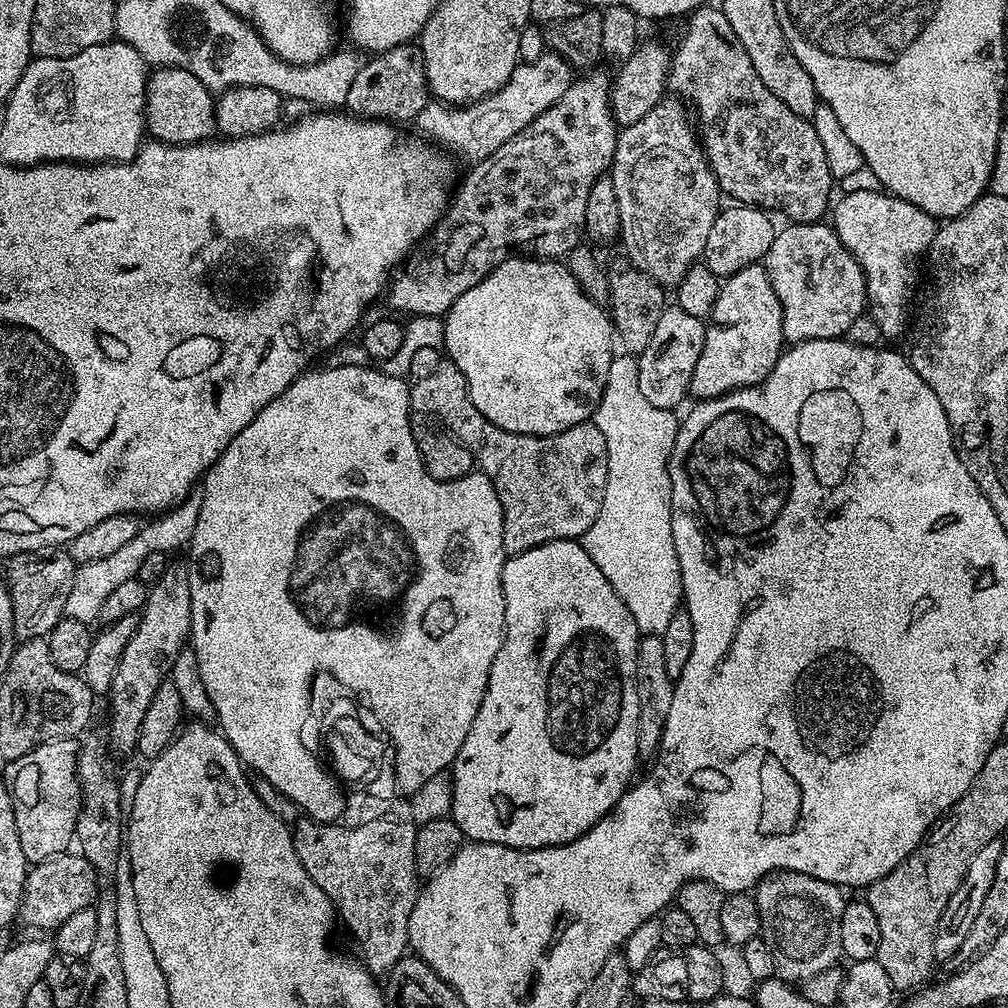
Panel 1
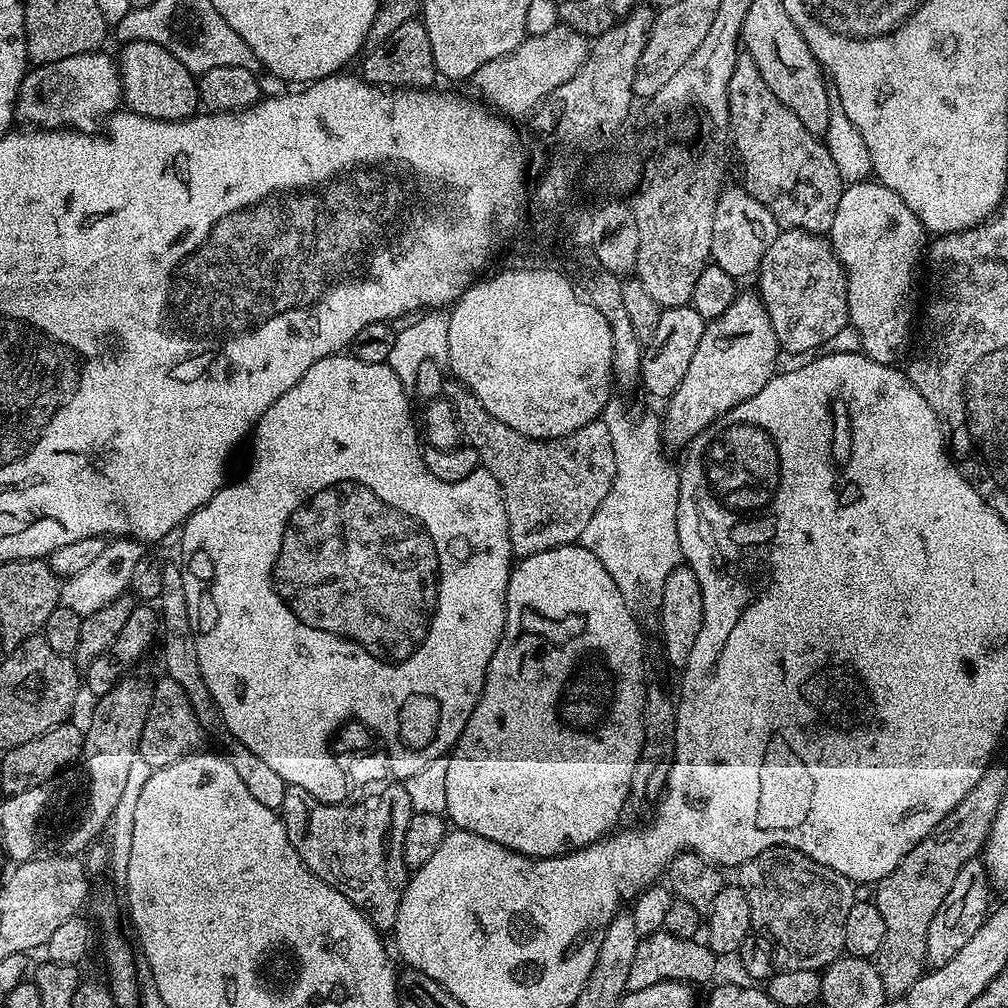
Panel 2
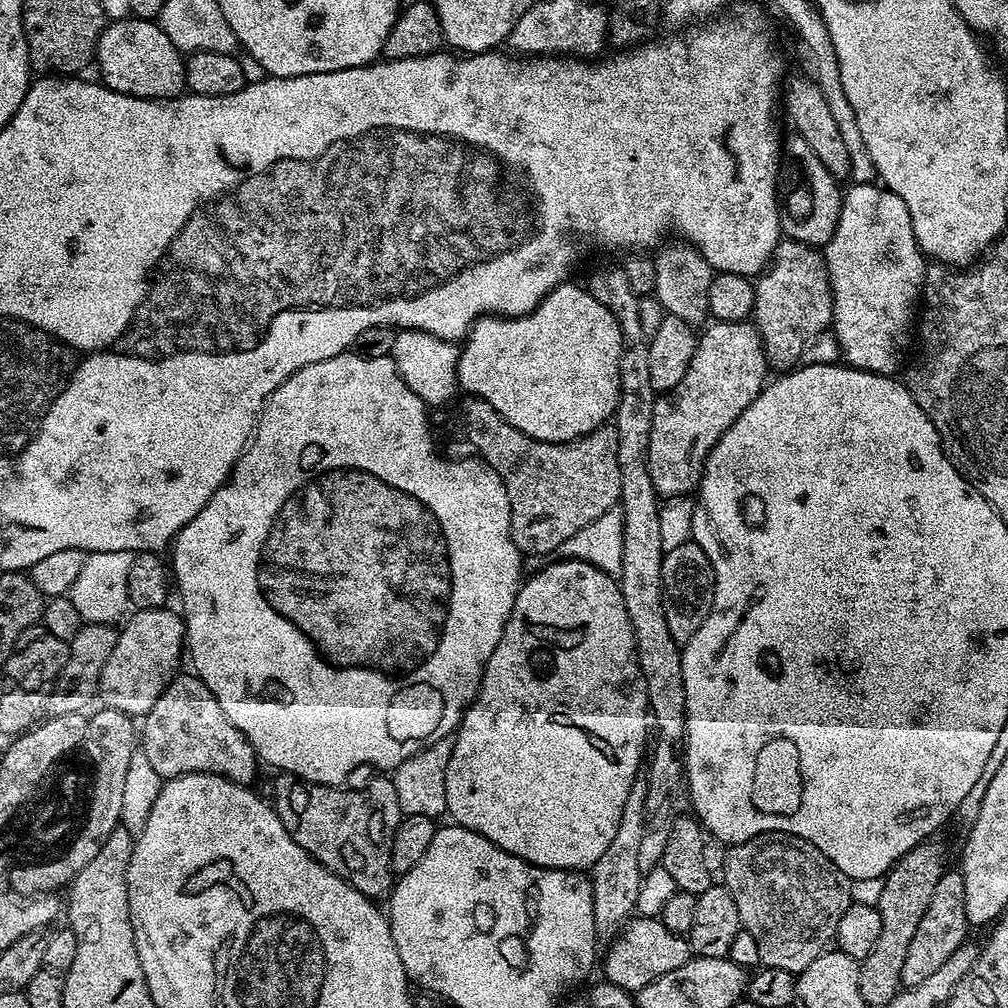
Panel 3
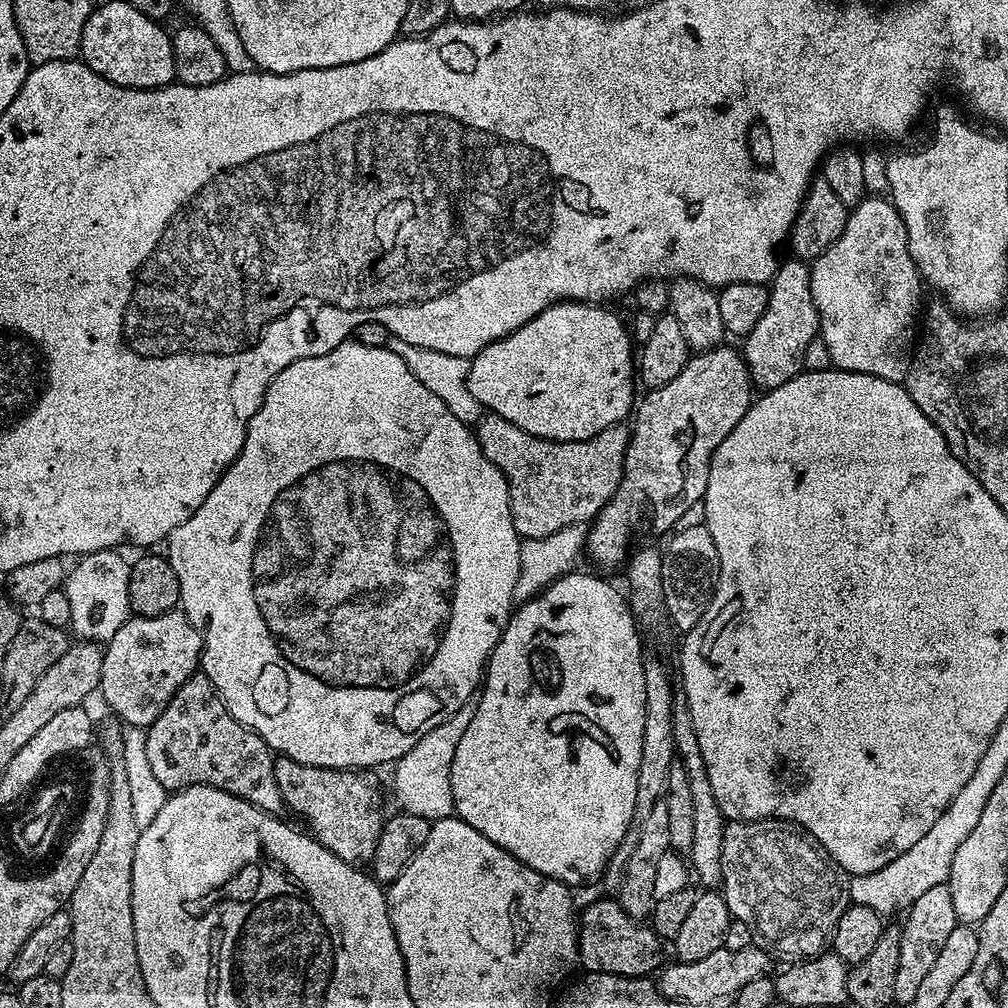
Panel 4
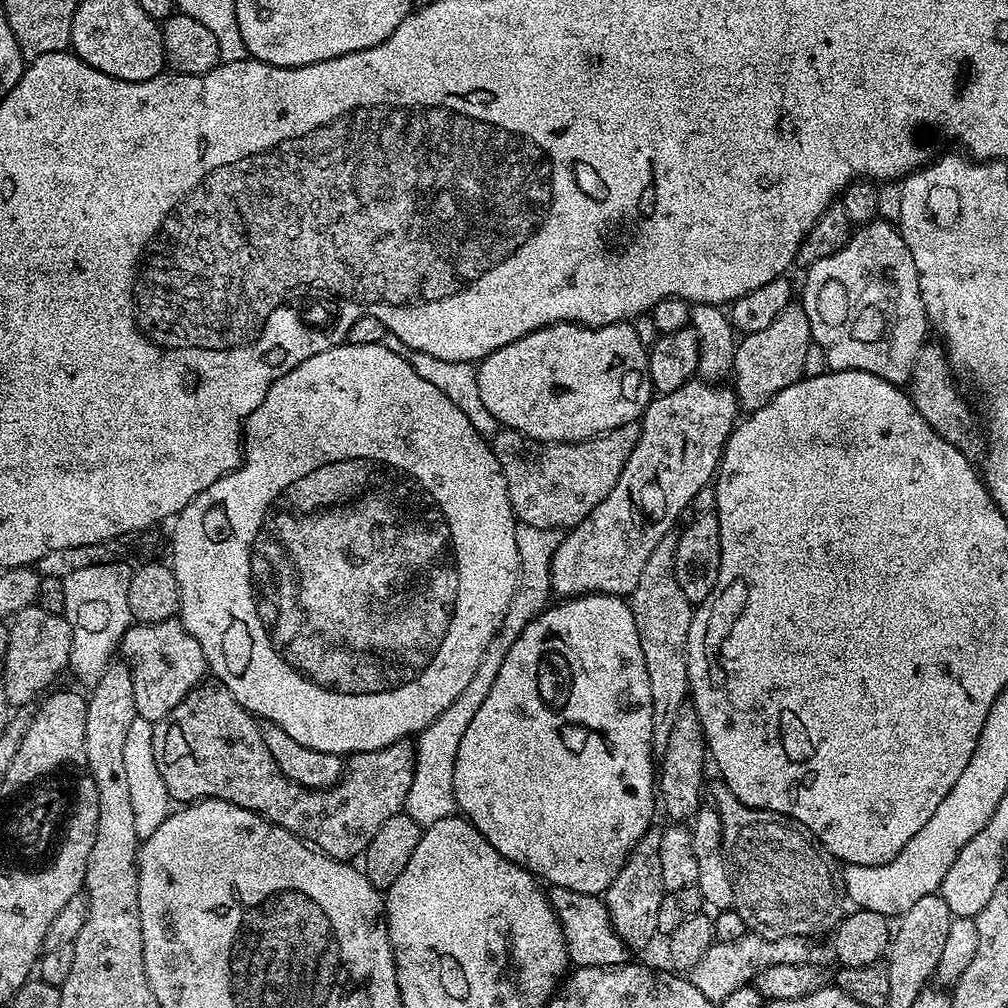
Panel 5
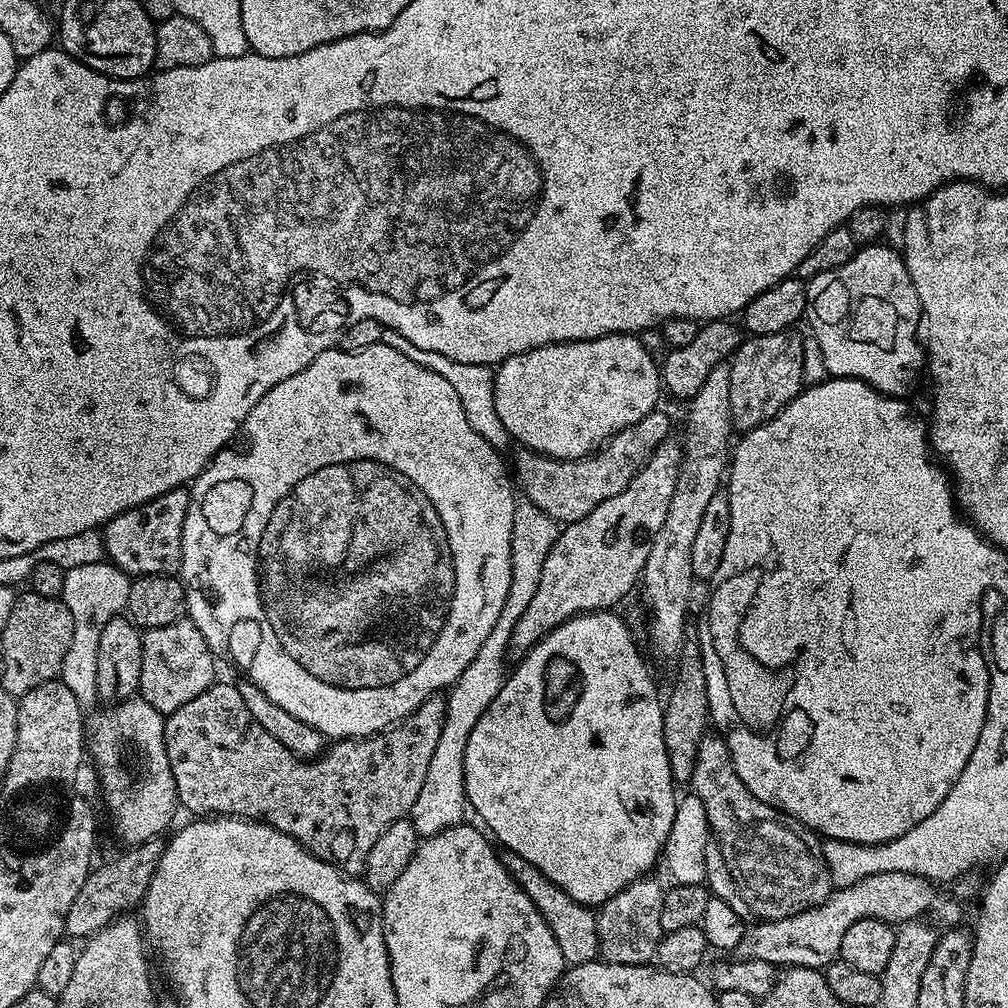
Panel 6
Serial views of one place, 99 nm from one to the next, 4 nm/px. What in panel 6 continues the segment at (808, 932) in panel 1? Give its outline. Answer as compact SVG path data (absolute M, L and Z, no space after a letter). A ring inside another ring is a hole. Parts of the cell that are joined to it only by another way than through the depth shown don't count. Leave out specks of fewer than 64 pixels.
M705 734L698 742L690 788L706 806L714 842L721 848L733 882L747 900L752 916L761 921L781 920L818 906L834 891L821 837L802 822L754 798L734 770L727 739L712 735Z

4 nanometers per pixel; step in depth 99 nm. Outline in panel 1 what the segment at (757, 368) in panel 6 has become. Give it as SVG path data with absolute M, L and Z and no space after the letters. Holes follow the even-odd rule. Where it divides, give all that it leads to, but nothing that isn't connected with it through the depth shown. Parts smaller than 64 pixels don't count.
M795 222L785 223L785 228L782 227L777 231L776 237L774 238L774 242L770 242L770 250L766 255L764 255L764 259L762 261L764 265L764 273L770 278L770 286L774 286L774 294L778 294L778 302L782 306L782 330L784 331L785 341L791 342L792 344L800 344L803 340L835 340L837 338L847 337L848 331L850 330L850 325L853 324L854 318L858 318L859 316L865 315L866 312L866 293L864 290L864 271L862 270L862 266L860 263L854 258L854 254L850 254L850 250L846 250L846 246L842 242L842 238L838 238L838 234L836 233L836 229L832 227L831 223L828 222L817 222L814 224L798 224Z

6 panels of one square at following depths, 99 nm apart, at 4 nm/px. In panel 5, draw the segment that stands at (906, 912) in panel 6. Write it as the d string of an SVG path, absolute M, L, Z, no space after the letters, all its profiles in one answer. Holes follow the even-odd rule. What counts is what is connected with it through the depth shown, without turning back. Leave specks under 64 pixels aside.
M745 931L742 938L734 938L734 942L722 942L717 940L702 954L698 966L690 970L690 979L706 998L717 1002L724 1000L738 986L753 983L755 976L766 966L782 966L783 964L806 964L809 963L808 956L809 941L802 936L787 936L786 938L762 938L755 932Z

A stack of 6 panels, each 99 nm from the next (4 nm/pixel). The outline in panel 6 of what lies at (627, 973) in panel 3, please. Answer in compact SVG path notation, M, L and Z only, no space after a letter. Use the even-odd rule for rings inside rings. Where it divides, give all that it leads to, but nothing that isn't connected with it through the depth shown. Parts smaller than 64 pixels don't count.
M507 850L501 851L499 857L508 873L516 879L518 886L526 894L526 898L534 902L546 926L550 926L550 934L554 934L554 942L558 942L558 950L562 950L565 965L585 964L597 959L600 956L600 942L596 912L589 905L574 902L574 898L570 898L570 894L566 894L562 886L554 886L554 882L550 882L550 878L546 878L546 874L538 870L538 866L526 862L526 858Z

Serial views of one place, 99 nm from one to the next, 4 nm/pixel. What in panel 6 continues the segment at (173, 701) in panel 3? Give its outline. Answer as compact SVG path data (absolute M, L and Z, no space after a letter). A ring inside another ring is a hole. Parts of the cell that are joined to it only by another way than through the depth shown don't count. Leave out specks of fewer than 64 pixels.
M213 682L207 690L198 694L198 698L190 698L186 706L171 712L164 722L166 758L170 758L179 807L189 808L200 818L261 821L282 834L293 836L319 860L325 860L349 876L359 877L370 849L374 842L378 842L378 834L382 834L386 826L405 819L418 799L422 782L426 782L430 757L434 755L438 737L442 734L447 699L440 694L431 696L403 722L383 732L337 740L329 743L318 758L301 760L286 750L274 734L266 734L266 730L262 730L246 702L242 702L242 694L235 683L220 683Z

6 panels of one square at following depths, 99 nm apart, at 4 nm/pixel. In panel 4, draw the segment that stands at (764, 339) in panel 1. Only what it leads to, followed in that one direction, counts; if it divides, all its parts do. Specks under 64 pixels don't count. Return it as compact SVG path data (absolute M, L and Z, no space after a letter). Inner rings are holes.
M721 346L710 352L689 355L678 378L666 382L666 386L661 388L645 391L645 396L639 397L634 408L634 419L630 424L628 449L624 455L624 477L608 505L591 521L586 532L586 556L598 567L616 568L619 564L621 567L630 555L632 535L635 532L649 528L652 532L671 533L679 525L682 514L686 514L690 506L703 501L714 450L722 446L726 434L730 434L730 430L738 426L742 414L746 414L754 399L754 385L743 355L737 349L735 352L728 347Z

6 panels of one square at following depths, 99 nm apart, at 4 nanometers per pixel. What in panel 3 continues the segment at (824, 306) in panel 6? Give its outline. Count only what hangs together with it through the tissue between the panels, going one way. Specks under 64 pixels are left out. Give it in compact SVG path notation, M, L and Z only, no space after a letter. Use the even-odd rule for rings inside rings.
M879 183L852 184L844 192L842 214L834 238L825 244L822 255L828 267L832 287L832 322L830 330L838 338L841 357L861 372L892 376L900 364L900 351L908 344L908 327L913 327L922 300L926 257L914 238L910 210L898 194Z

